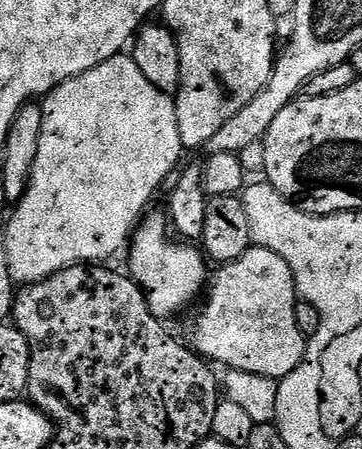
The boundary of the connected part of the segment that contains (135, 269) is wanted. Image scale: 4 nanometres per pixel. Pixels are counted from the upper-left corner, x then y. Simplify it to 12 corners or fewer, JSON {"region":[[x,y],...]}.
{"region":[[150,211],[127,248],[127,272],[169,322],[207,288],[200,247],[178,244]]}

